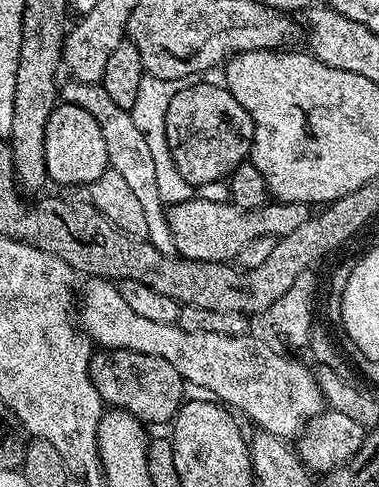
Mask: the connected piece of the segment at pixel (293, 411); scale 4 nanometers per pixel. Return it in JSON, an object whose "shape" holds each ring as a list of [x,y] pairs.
{"shape":[[[94,278],[87,284],[90,285],[87,286],[86,293],[83,296],[81,293],[80,296],[80,308],[82,304],[80,327],[97,347],[99,344],[99,349],[126,349],[164,358],[179,371],[187,385],[195,384],[196,387],[203,388],[206,391],[203,393],[209,394],[215,401],[239,413],[242,411],[254,422],[253,425],[281,438],[297,437],[305,425],[324,411],[324,397],[313,371],[309,367],[306,369],[304,365],[297,364],[294,361],[297,359],[272,350],[272,346],[268,346],[265,340],[261,338],[253,340],[253,335],[250,334],[245,336],[225,336],[207,332],[188,334],[188,330],[184,330],[178,324],[160,324],[151,322],[148,318],[140,318],[140,314],[136,314],[136,310],[128,306],[121,287],[113,280]]]}

